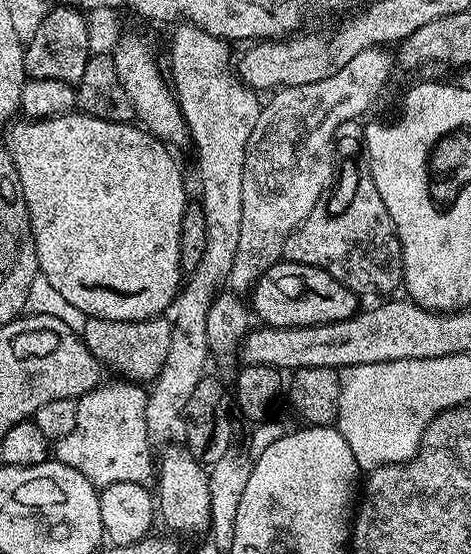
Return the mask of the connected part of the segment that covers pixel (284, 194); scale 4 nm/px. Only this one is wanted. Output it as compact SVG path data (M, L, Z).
M383 48L374 50L366 50L360 52L358 56L353 56L353 60L349 60L349 64L345 64L345 68L341 68L341 72L333 72L333 76L329 76L325 80L317 80L313 84L305 84L304 86L284 86L272 93L271 98L266 99L265 105L260 109L257 116L257 124L253 128L253 132L247 141L245 148L245 177L241 179L241 236L237 240L237 256L233 256L233 268L229 279L229 286L234 293L243 296L254 287L256 280L268 270L272 264L283 258L283 245L289 235L291 235L302 222L306 220L313 212L315 206L320 205L324 201L323 190L331 182L336 167L328 161L328 138L336 137L343 127L354 123L355 118L359 118L371 105L375 102L375 97L383 90L383 85L387 82L387 77L391 74L391 62L393 66L393 58L387 55L388 51Z

